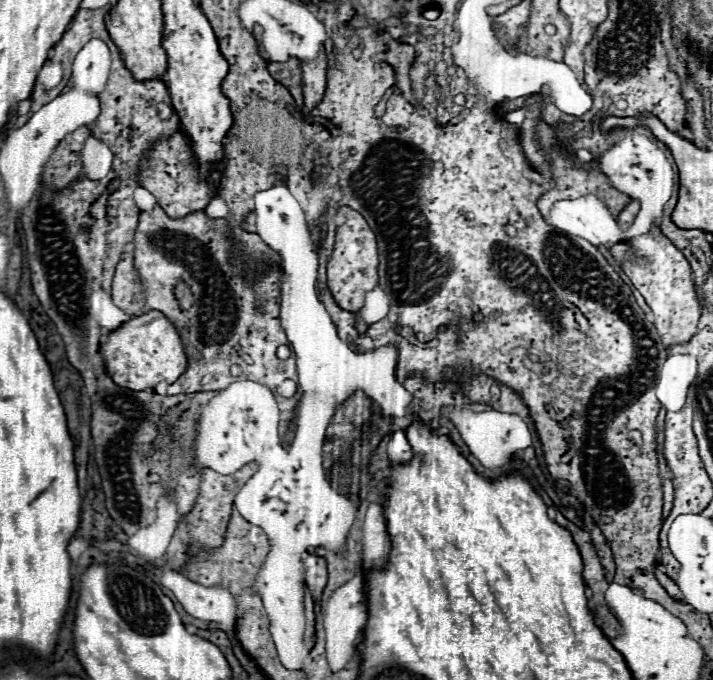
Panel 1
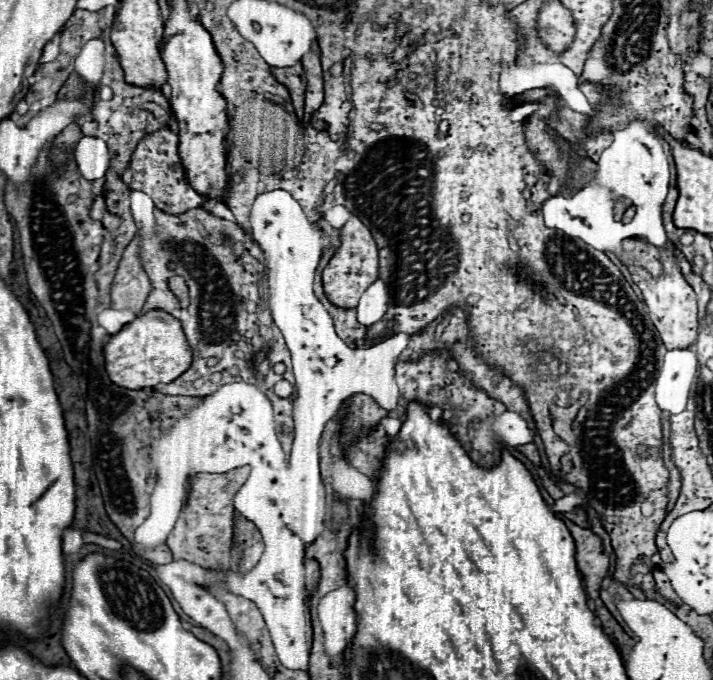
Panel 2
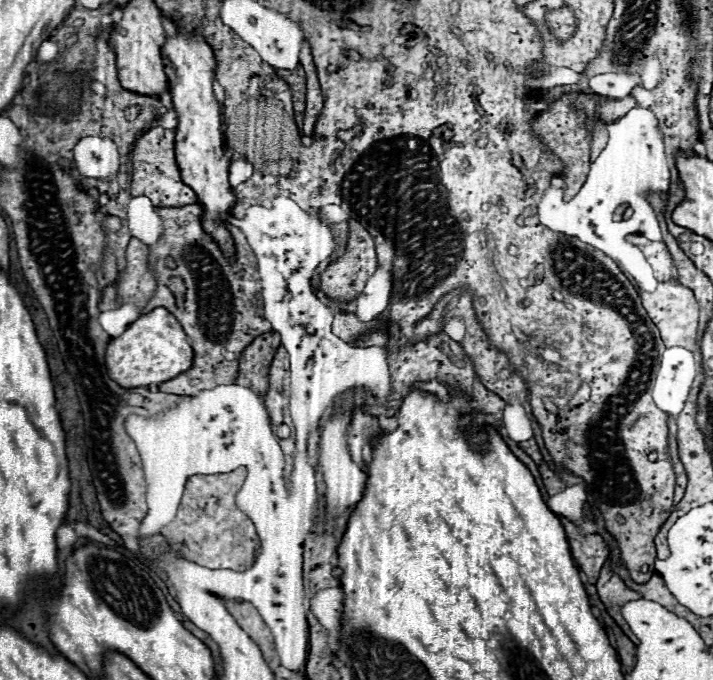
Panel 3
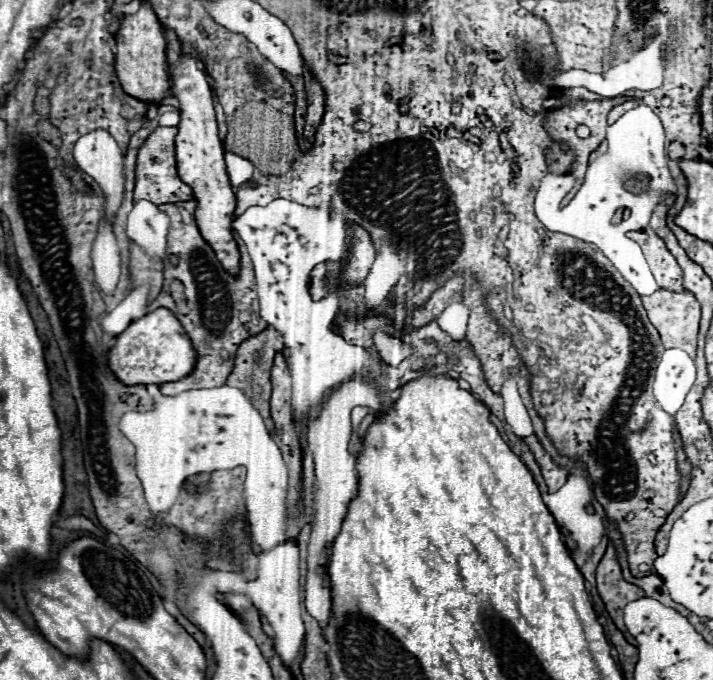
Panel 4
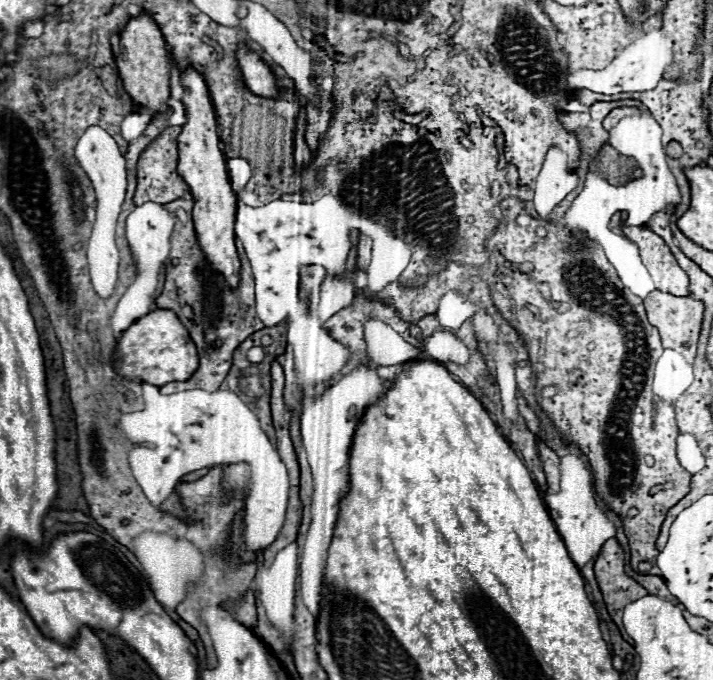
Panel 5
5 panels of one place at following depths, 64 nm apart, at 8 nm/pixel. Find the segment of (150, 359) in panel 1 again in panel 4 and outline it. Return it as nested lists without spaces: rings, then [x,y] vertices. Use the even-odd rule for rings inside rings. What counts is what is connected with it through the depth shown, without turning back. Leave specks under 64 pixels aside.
[[[158,308],[132,322],[120,336],[116,336],[114,346],[108,350],[108,366],[114,376],[126,386],[164,384],[182,380],[194,370],[196,350],[176,316],[166,308]]]

